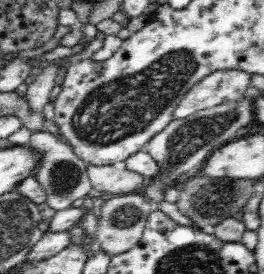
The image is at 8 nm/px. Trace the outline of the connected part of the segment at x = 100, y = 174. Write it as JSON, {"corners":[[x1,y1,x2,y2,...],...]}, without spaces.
{"corners":[[91,165,87,173,92,187,101,193,114,196,139,194,146,187,148,178,120,165]]}

